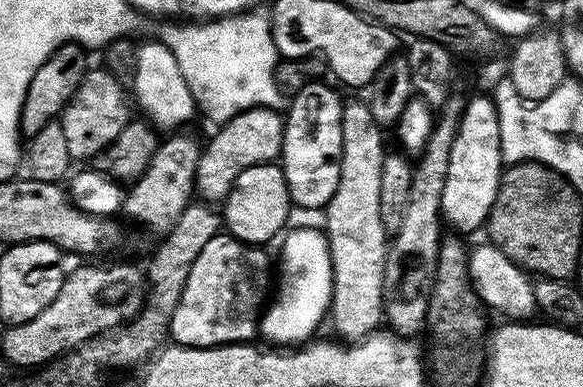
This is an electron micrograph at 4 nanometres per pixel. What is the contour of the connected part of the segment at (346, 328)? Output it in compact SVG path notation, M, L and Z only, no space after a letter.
M363 100L348 101L342 115L342 155L340 178L334 195L328 201L328 246L332 249L332 304L330 317L336 320L336 329L345 342L355 343L381 328L385 316L386 292L384 293L384 268L390 256L390 234L382 223L380 192L382 191L382 163L386 146L380 138L381 126L372 119L372 113Z

